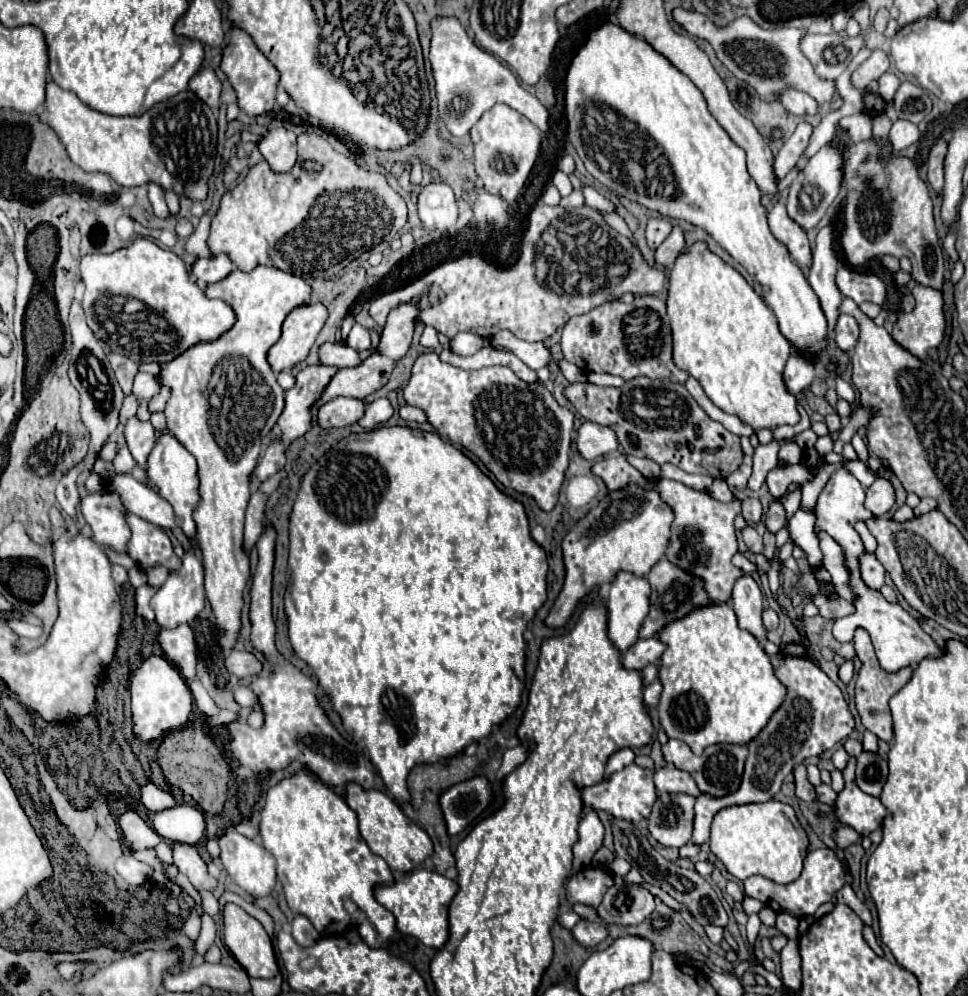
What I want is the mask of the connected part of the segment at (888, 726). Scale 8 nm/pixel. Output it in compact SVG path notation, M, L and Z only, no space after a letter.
M861 627L855 631L853 643L855 643L857 657L863 663L863 667L861 667L859 675L857 675L857 683L855 683L855 705L857 705L857 711L859 711L859 717L861 717L863 725L865 725L865 729L869 729L879 739L883 739L883 741L889 743L893 739L893 719L891 719L891 711L889 711L889 699L911 679L913 669L911 667L905 667L903 671L899 671L895 675L883 671L879 667L879 661L877 661L875 651L873 651L873 643L871 643L867 631L861 629Z

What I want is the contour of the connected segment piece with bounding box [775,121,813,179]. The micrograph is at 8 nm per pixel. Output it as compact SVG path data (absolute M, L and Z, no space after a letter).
M803 121L797 125L795 133L783 143L783 147L779 149L777 157L775 157L775 175L779 175L779 179L783 179L799 161L799 157L803 155L809 137L813 133L813 125Z

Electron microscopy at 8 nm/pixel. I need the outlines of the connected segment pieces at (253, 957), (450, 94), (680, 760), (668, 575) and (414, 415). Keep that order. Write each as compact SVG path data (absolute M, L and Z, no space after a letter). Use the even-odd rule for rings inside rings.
M225 903L223 907L223 919L225 919L225 945L229 947L231 954L237 959L238 963L246 970L251 978L270 979L279 973L273 945L265 929L257 919L247 915L241 907L235 903Z
M435 19L433 23L433 39L431 39L431 55L429 55L435 83L437 83L437 101L439 101L439 115L441 121L447 125L447 129L461 137L465 135L477 119L483 115L483 111L491 109L497 101L509 105L511 109L525 115L529 121L533 121L543 133L549 131L549 111L541 105L537 97L527 93L517 77L507 69L505 63L499 63L491 53L485 53L463 29L463 25L457 19ZM453 97L467 99L467 109L459 117L451 117L449 103Z
M669 739L669 743L663 745L663 757L667 763L673 763L677 769L687 771L695 779L701 793L709 797L725 797L739 789L743 763L747 759L747 747L745 745L711 745L703 751L703 755L693 755L693 751L685 743L679 743L677 739Z
M661 559L659 563L655 563L655 567L649 571L647 579L651 579L651 589L655 591L655 595L651 595L651 611L647 615L647 623L643 623L643 631L639 631L639 637L643 637L643 639L655 637L667 623L683 619L691 611L715 603L709 597L709 593L705 591L705 583L701 577L683 571L681 567L677 567L675 563L671 563L667 559Z
M411 405L401 407L401 409L399 409L399 415L401 415L401 419L405 419L405 421L415 421L415 423L425 423L425 421L427 421L427 417L423 415L423 411L419 411L417 407L411 407Z

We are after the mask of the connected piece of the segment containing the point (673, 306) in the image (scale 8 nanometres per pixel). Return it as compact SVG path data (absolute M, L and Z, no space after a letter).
M695 241L675 259L667 289L675 365L695 377L717 407L737 415L755 431L797 423L795 395L783 387L783 367L791 347L779 335L773 311L745 277L709 251L705 241Z

